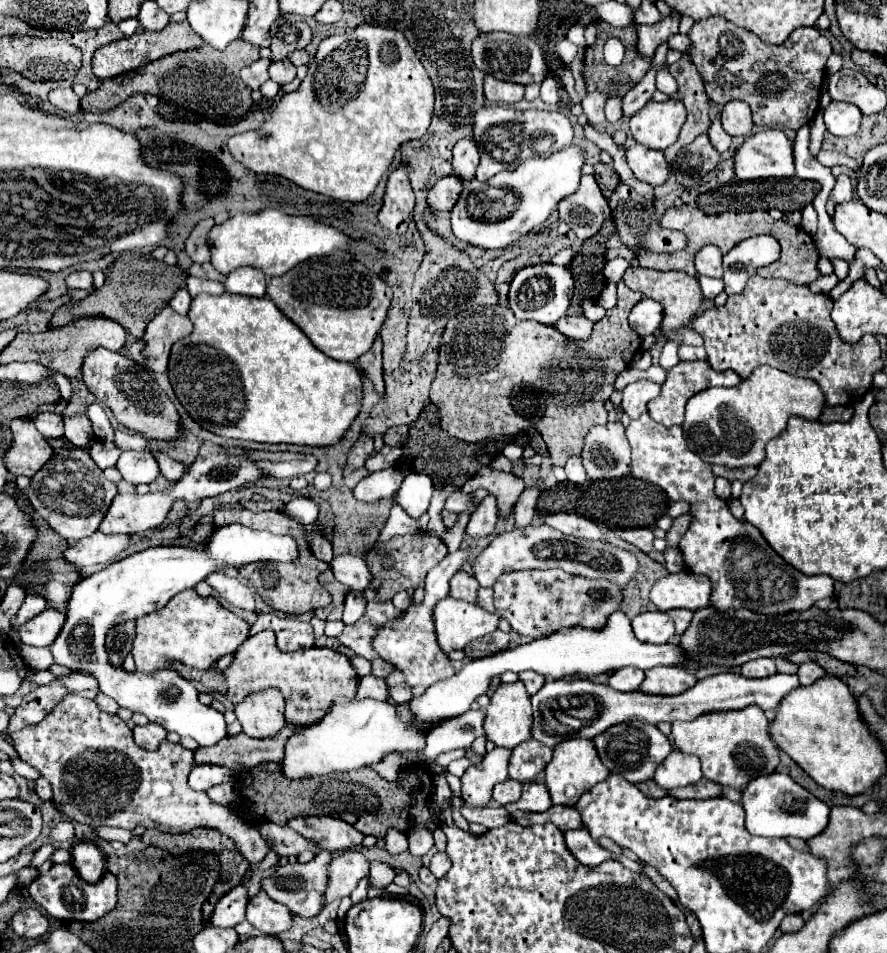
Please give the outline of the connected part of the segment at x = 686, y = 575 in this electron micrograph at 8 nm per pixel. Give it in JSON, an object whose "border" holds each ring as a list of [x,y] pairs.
{"border":[[[682,570],[656,580],[650,590],[650,602],[664,612],[676,608],[696,612],[710,604],[710,590],[712,584],[708,576],[696,576],[688,570]]]}

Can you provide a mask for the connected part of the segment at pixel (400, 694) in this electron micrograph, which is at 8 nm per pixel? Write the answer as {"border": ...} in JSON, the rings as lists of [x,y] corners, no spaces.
{"border":[[[400,684],[400,686],[394,686],[390,688],[390,694],[394,698],[394,702],[408,702],[412,698],[412,690],[408,688],[408,684]]]}

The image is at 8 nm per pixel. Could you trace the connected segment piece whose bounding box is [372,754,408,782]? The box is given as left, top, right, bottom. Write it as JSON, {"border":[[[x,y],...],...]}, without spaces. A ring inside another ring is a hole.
{"border":[[[390,754],[388,758],[384,758],[380,764],[372,766],[372,768],[374,768],[384,780],[392,782],[392,778],[394,778],[394,780],[400,780],[400,772],[404,772],[404,770],[402,770],[404,766],[408,766],[408,762],[406,762],[400,754]]]}

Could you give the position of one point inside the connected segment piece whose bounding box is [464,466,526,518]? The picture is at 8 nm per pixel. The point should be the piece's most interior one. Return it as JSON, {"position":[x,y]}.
{"position":[506,487]}

